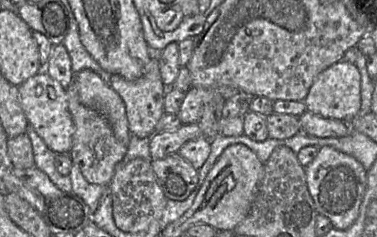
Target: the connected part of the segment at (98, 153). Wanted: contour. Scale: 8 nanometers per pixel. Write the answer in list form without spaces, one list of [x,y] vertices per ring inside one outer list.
[[[74,79],[66,88],[66,95],[74,122],[72,147],[69,152],[72,162],[78,166],[87,182],[108,186],[113,178],[116,165],[123,160],[128,146],[116,138],[109,122],[101,114],[82,104]]]

